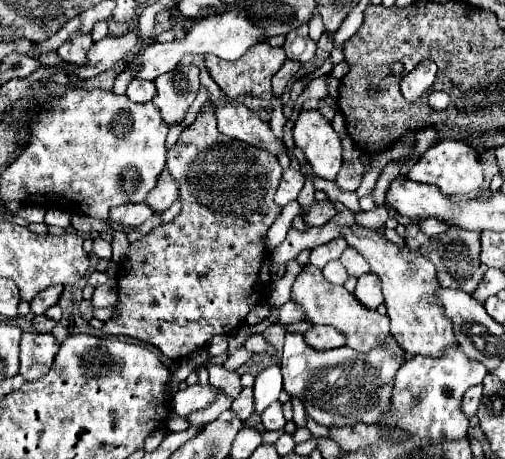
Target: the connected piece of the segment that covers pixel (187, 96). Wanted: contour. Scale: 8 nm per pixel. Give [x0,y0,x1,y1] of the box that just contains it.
[153,65,201,127]

